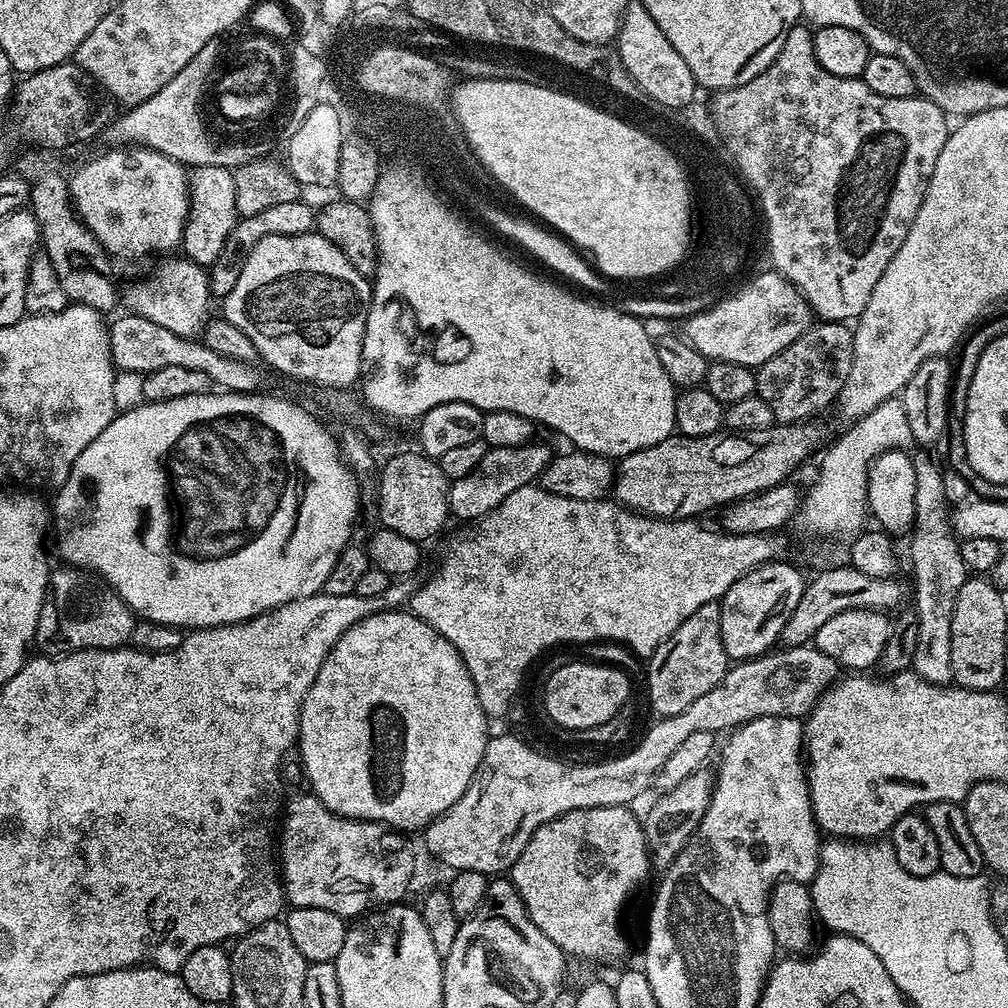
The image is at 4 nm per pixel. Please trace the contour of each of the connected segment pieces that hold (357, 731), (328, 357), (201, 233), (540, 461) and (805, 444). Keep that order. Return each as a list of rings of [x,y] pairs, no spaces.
[[[410,610],[375,612],[350,626],[350,630],[346,630],[330,650],[326,662],[322,662],[318,678],[314,678],[314,686],[310,686],[300,707],[298,759],[303,765],[307,787],[312,787],[309,789],[331,811],[350,819],[372,821],[411,834],[415,828],[423,830],[433,820],[440,819],[450,810],[450,806],[454,806],[454,802],[458,802],[458,798],[462,798],[462,794],[466,794],[488,745],[488,719],[482,710],[482,702],[478,702],[478,690],[474,686],[470,670],[466,670],[458,650],[454,650],[449,640],[442,638],[438,630],[431,628],[425,620],[419,620]]]
[[[313,230],[306,234],[294,234],[287,236],[286,234],[270,234],[266,238],[262,238],[262,242],[258,242],[258,246],[254,246],[254,250],[250,250],[250,254],[244,259],[242,266],[242,274],[238,274],[238,282],[234,285],[234,290],[230,290],[228,296],[223,297],[224,312],[223,319],[229,320],[234,326],[238,326],[238,330],[242,330],[242,334],[246,334],[246,338],[250,338],[250,342],[254,342],[257,353],[268,364],[273,364],[278,371],[286,376],[294,376],[298,380],[310,380],[314,384],[324,384],[329,388],[347,389],[348,384],[352,384],[361,379],[362,369],[362,342],[366,334],[366,318],[368,317],[368,307],[372,301],[372,285],[369,277],[358,274],[358,270],[354,270],[354,266],[346,258],[346,254],[342,254],[342,250],[338,250],[338,246],[334,246],[334,242],[330,242],[319,232]]]
[[[198,166],[188,172],[188,221],[184,227],[182,252],[187,259],[201,266],[211,266],[236,221],[233,169],[222,166]]]
[[[529,442],[522,446],[502,446],[501,448],[489,448],[486,458],[466,474],[466,478],[458,478],[448,485],[448,511],[453,517],[460,520],[472,520],[479,522],[486,514],[490,514],[514,490],[522,490],[522,486],[535,484],[544,472],[544,467],[553,458],[553,449],[550,450],[544,444]]]
[[[816,422],[777,423],[771,428],[756,432],[754,439],[744,434],[724,435],[690,438],[673,434],[658,442],[658,446],[646,446],[646,450],[638,450],[634,454],[623,457],[615,465],[615,503],[631,508],[641,516],[654,516],[657,520],[700,518],[703,512],[708,512],[711,508],[723,509],[738,500],[754,496],[757,492],[777,488],[791,477],[788,475],[820,444],[820,428]]]

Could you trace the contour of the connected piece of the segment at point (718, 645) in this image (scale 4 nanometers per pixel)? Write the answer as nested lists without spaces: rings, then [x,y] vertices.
[[[719,603],[698,606],[698,610],[694,610],[694,614],[690,614],[690,618],[686,618],[686,622],[682,622],[682,626],[678,626],[678,630],[674,630],[674,634],[670,634],[670,638],[666,638],[666,642],[662,642],[658,650],[654,650],[654,654],[647,657],[646,664],[648,664],[648,700],[652,703],[653,710],[657,712],[655,714],[657,717],[682,714],[682,710],[686,710],[686,706],[691,706],[698,698],[702,698],[702,694],[710,694],[710,690],[714,690],[714,686],[722,682],[730,667],[726,646],[722,646]]]

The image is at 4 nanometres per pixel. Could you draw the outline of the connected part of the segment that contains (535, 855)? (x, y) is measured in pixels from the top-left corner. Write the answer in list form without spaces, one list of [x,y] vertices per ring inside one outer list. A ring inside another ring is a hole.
[[[622,804],[570,810],[541,826],[530,842],[526,842],[526,850],[522,850],[510,869],[510,879],[524,899],[534,926],[538,926],[538,930],[542,930],[542,934],[546,934],[546,938],[550,938],[550,942],[563,949],[569,957],[620,960],[628,952],[628,940],[620,929],[620,915],[628,899],[635,894],[636,887],[650,873],[644,826],[641,817],[635,816],[632,810]]]

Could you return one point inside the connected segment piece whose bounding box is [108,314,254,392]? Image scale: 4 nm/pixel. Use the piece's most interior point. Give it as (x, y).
(138, 345)

